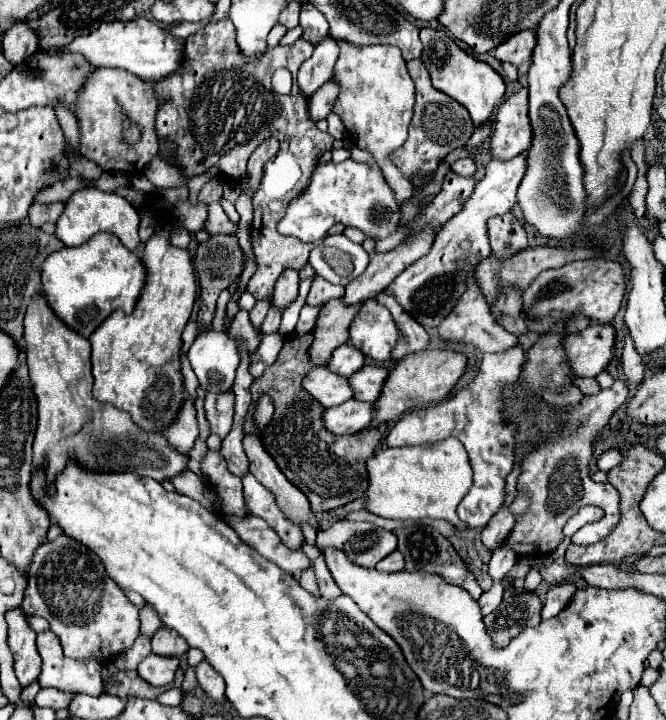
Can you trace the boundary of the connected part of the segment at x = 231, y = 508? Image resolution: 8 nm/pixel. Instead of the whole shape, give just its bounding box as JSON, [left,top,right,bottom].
[200,450,250,518]

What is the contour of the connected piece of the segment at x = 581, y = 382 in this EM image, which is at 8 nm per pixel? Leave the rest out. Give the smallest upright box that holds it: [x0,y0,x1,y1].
[572,376,600,396]

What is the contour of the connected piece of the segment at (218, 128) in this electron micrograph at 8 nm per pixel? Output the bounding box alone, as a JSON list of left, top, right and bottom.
[156,18,334,298]

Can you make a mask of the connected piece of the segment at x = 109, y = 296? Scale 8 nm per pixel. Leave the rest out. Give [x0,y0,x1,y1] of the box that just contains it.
[42,232,146,338]

